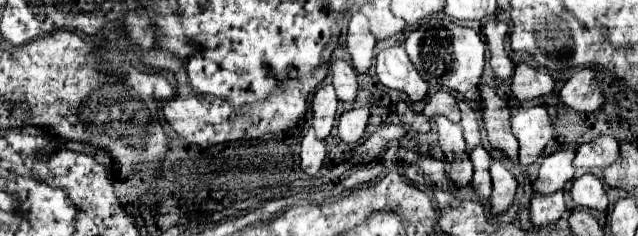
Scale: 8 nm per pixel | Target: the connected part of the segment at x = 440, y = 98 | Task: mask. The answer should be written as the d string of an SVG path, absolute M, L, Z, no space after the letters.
M438 90L432 98L428 98L428 104L424 108L424 116L426 118L434 118L434 116L440 116L440 114L446 116L450 122L460 122L458 102L446 90Z

